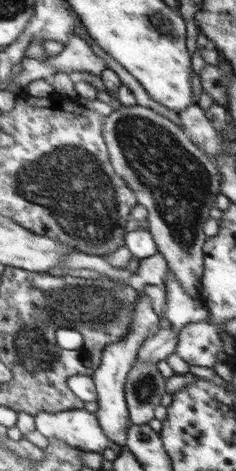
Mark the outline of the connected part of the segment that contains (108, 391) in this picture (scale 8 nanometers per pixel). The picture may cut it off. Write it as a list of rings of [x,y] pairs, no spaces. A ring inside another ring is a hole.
[[[143,291],[139,294],[138,300],[136,300],[135,317],[134,320],[132,320],[130,334],[128,334],[124,340],[112,343],[105,348],[100,368],[93,376],[99,397],[97,399],[98,409],[95,412],[96,417],[99,417],[100,426],[103,427],[104,434],[108,435],[108,440],[121,447],[127,445],[128,432],[130,432],[132,425],[125,390],[127,377],[139,357],[139,349],[143,347],[147,339],[150,339],[148,338],[148,331],[150,331],[152,326],[158,326],[158,322],[160,321],[160,317],[156,315],[152,303],[150,307],[148,299]]]

